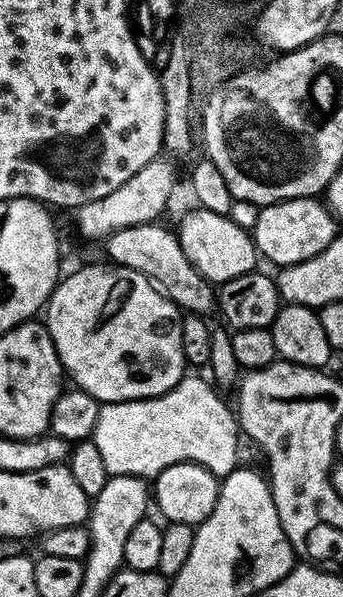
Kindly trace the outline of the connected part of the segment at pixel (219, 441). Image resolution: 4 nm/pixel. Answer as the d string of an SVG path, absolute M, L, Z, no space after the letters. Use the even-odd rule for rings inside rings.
M186 374L178 381L176 386L172 386L172 390L168 390L159 396L153 396L147 400L125 400L122 404L108 404L103 403L98 410L98 421L94 427L94 435L92 437L94 444L100 450L100 458L104 458L104 466L110 472L111 476L140 476L143 478L153 478L158 473L163 472L168 466L173 464L199 464L204 466L219 478L227 476L229 472L233 472L235 468L239 467L240 460L238 460L238 436L240 437L240 429L236 419L236 412L233 407L230 408L217 396L215 385L209 379L201 380L201 375Z

